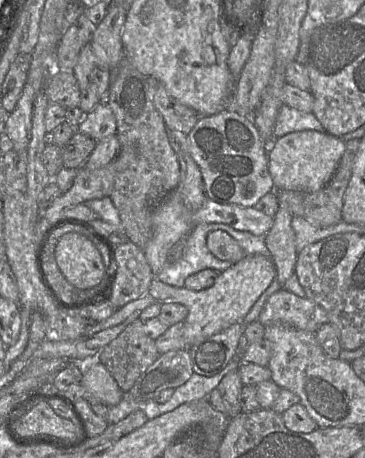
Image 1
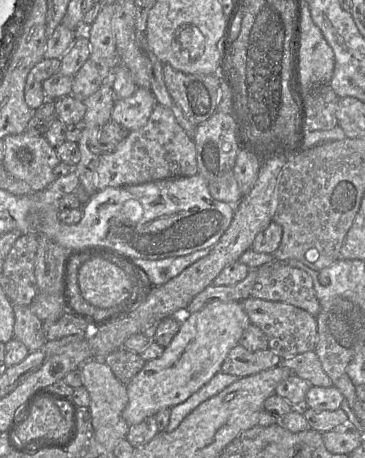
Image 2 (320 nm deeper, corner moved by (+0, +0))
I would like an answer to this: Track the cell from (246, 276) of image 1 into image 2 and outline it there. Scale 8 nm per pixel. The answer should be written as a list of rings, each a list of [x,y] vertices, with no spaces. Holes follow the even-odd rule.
[[[240,301],[214,302],[199,311],[185,313],[180,328],[163,354],[147,361],[127,384],[128,404],[122,417],[129,426],[156,415],[164,408],[171,408],[187,400],[220,372],[229,351],[250,325],[250,319]]]

